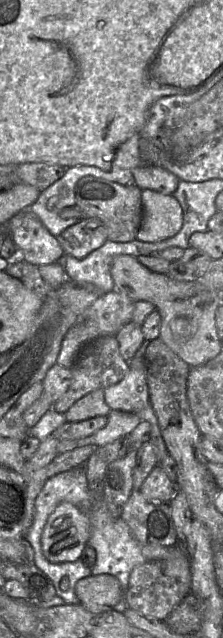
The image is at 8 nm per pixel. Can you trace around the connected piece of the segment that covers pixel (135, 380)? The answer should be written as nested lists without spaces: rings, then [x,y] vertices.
[[[129,369],[117,384],[103,390],[104,401],[111,411],[137,414],[149,404],[146,374]]]

